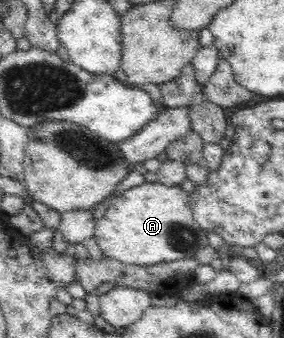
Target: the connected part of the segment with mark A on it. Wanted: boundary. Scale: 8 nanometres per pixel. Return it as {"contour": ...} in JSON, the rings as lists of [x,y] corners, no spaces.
{"contour":[[[144,181],[118,195],[109,201],[108,212],[100,220],[95,221],[93,233],[96,245],[103,255],[111,257],[126,265],[158,265],[184,258],[193,258],[195,253],[209,245],[207,231],[203,230],[195,221],[186,192],[178,185],[166,186],[160,182]]]}

